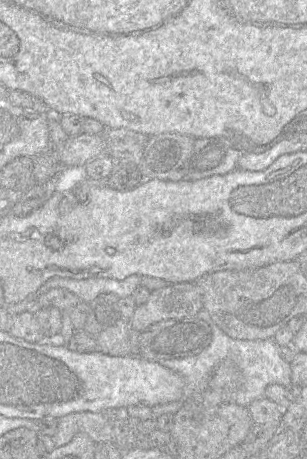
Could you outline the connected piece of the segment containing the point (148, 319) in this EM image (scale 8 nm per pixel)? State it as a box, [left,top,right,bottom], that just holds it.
[129,282,202,332]

